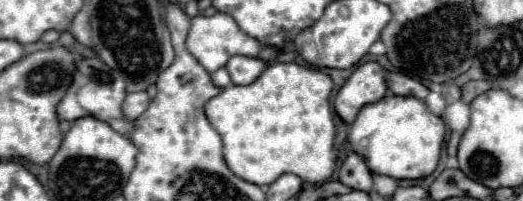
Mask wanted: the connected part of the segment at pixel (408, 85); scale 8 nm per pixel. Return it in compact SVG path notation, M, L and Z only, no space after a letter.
M400 72L388 74L386 82L388 82L388 88L390 88L392 94L414 96L414 98L420 98L420 100L424 100L424 98L430 94L430 90L428 90L424 84L420 84L418 80L410 78L410 76L404 76L404 74L400 74Z

